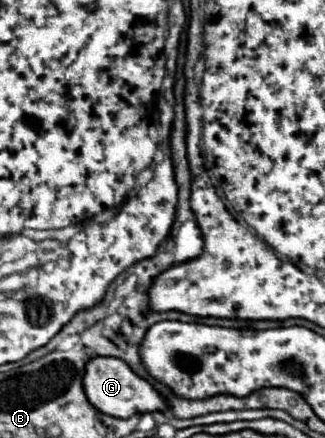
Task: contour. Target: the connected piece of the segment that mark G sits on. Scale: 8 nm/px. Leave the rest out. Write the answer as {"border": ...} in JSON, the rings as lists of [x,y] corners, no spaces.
{"border":[[[96,356],[86,364],[84,370],[84,378],[82,378],[82,386],[86,392],[88,402],[102,414],[114,416],[114,418],[130,418],[134,414],[140,412],[154,412],[166,410],[164,400],[160,398],[160,394],[140,376],[136,376],[128,364],[120,358],[112,358],[112,356]]]}

